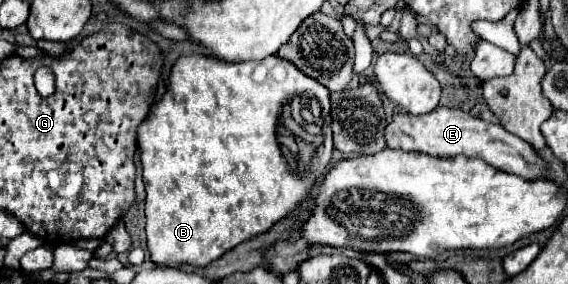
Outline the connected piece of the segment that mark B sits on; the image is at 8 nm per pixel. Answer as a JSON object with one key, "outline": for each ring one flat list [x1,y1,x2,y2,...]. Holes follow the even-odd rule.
{"outline":[[203,55,177,59,171,69,167,93,137,131,146,191,146,247,151,261,159,267,181,267,183,263,207,267,239,243,269,231,295,207,299,207,303,201,309,201,315,185,325,177,334,151,334,144,331,147,333,133,329,129,332,122,330,110,329,89,277,55,261,61,245,61,241,65,229,65,227,61,217,61,215,57],[295,95,315,97,321,103,323,117,327,121,323,127,325,137,329,135,329,141,325,139,325,145,321,145,314,154,309,171,302,174,289,171,285,157,279,153,277,141,281,107]]}

